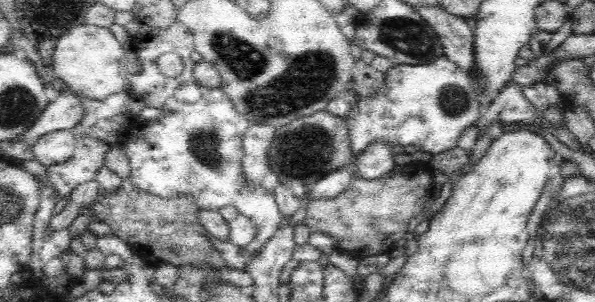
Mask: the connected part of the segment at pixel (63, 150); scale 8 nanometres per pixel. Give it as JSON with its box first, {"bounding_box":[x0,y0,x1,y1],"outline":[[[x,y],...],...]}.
{"bounding_box":[31,130,76,168],"outline":[[[65,130],[44,135],[31,148],[34,159],[46,168],[67,161],[73,155],[75,146],[76,137],[67,137],[67,130]]]}

